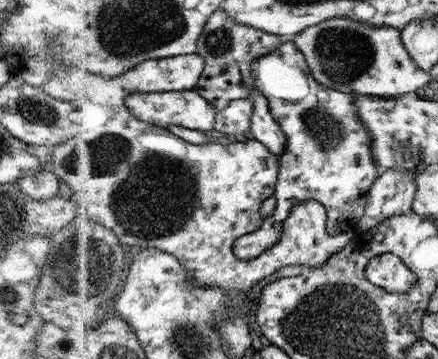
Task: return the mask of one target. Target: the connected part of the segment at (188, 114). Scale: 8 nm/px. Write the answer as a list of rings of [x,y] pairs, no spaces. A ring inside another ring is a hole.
[[[199,89],[161,93],[134,93],[128,95],[125,102],[130,111],[142,121],[157,126],[161,125],[163,128],[176,125],[196,131],[215,131],[220,112],[214,103],[209,102],[205,95],[199,93]]]

